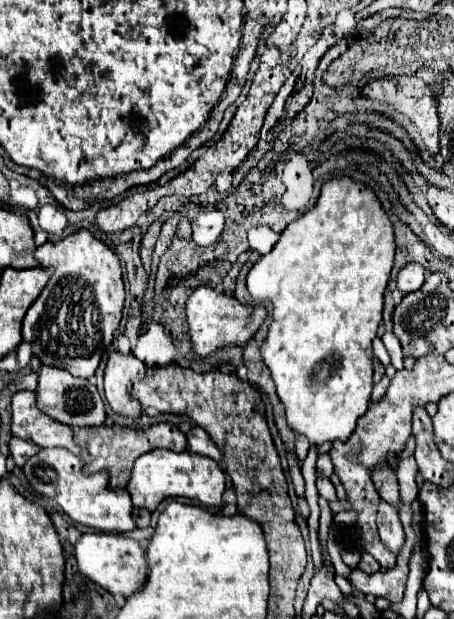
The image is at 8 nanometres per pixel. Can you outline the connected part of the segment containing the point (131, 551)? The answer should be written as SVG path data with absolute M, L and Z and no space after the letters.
M85 534L79 538L75 546L75 558L79 562L79 570L109 590L111 594L121 594L123 598L135 594L135 590L143 588L147 582L147 558L145 550L139 542L125 538L121 534Z

